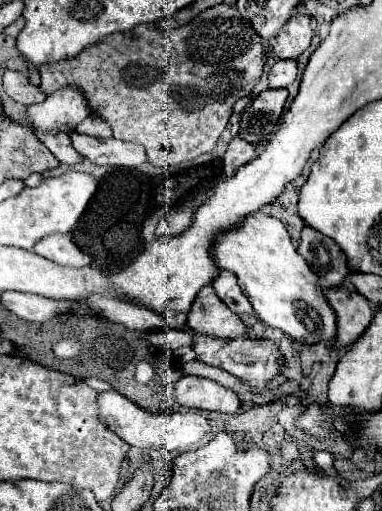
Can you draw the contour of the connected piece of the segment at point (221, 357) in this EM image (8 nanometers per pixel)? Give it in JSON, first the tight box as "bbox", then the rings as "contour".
{"bbox":[183,325,283,393],"contour":[[[183,325],[183,329],[193,335],[191,347],[193,347],[199,361],[229,371],[231,375],[241,379],[249,387],[251,393],[267,391],[271,379],[275,379],[283,371],[281,349],[277,343],[273,343],[269,339],[249,339],[249,337],[245,337],[245,339],[219,339],[219,337],[207,337],[207,335],[195,333],[187,325]]]}

